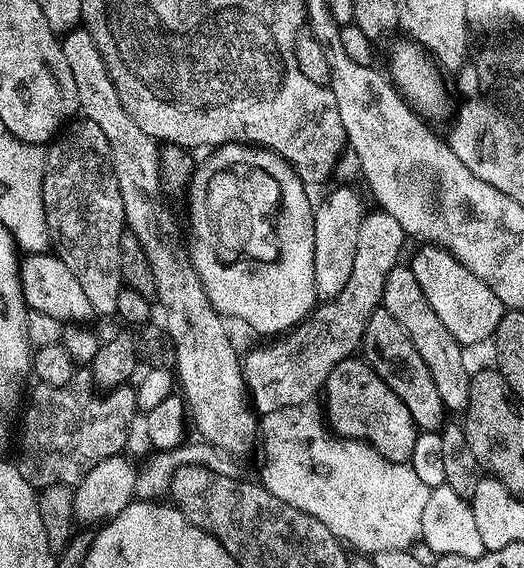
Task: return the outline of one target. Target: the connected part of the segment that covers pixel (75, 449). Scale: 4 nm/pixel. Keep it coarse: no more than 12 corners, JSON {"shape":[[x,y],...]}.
{"shape":[[133,387],[86,401],[29,389],[16,463],[35,490],[77,486],[123,451]]}

